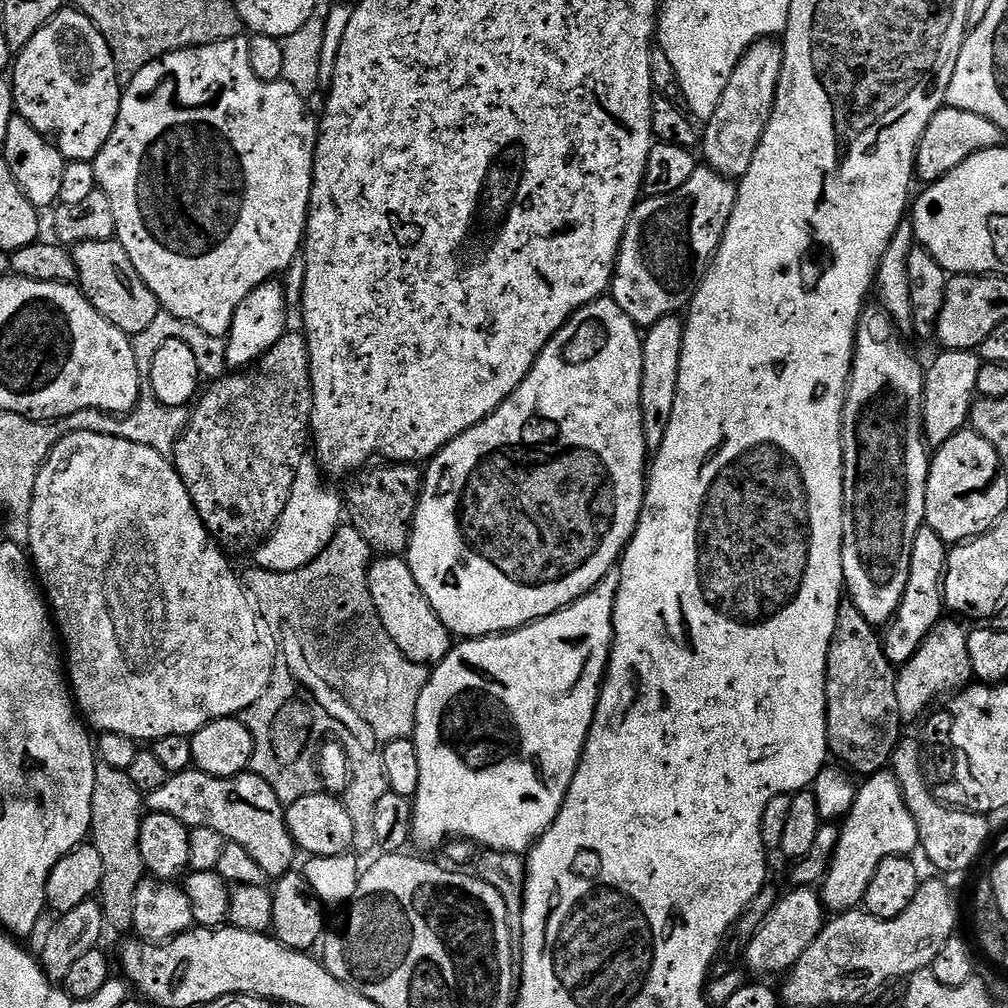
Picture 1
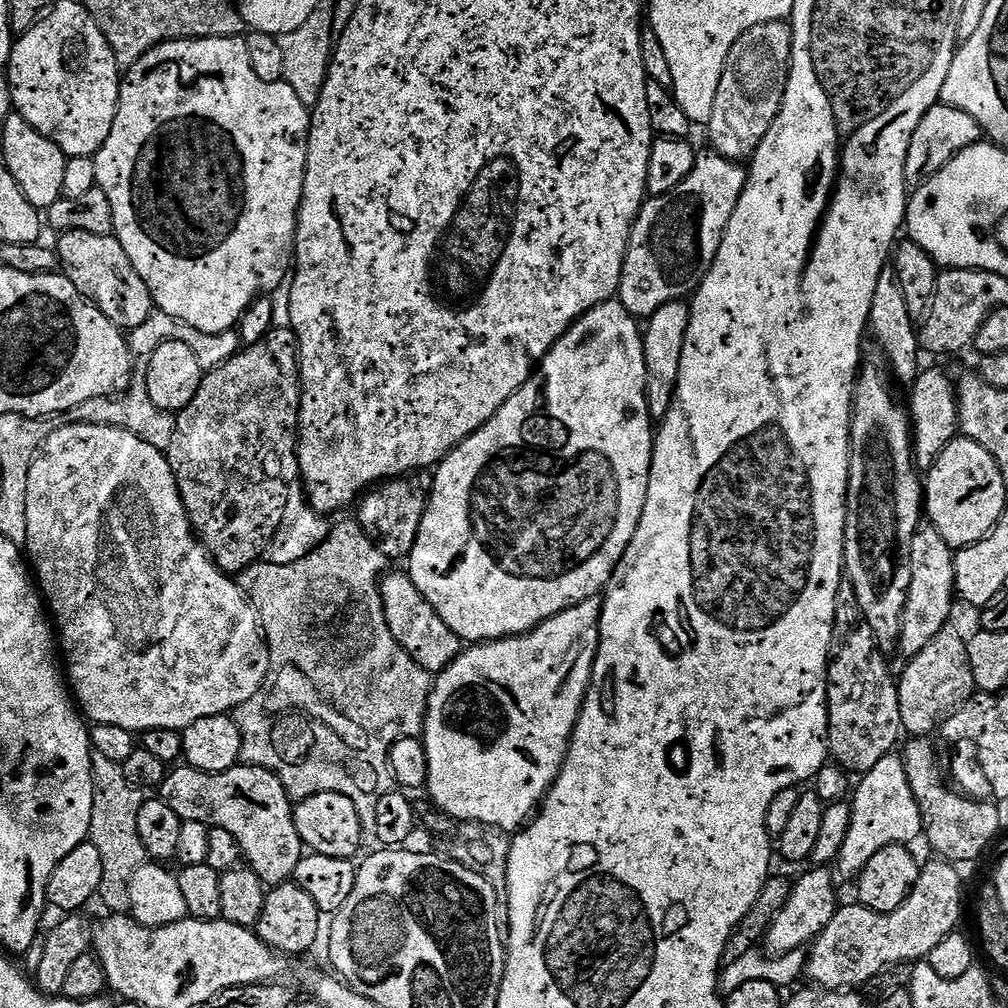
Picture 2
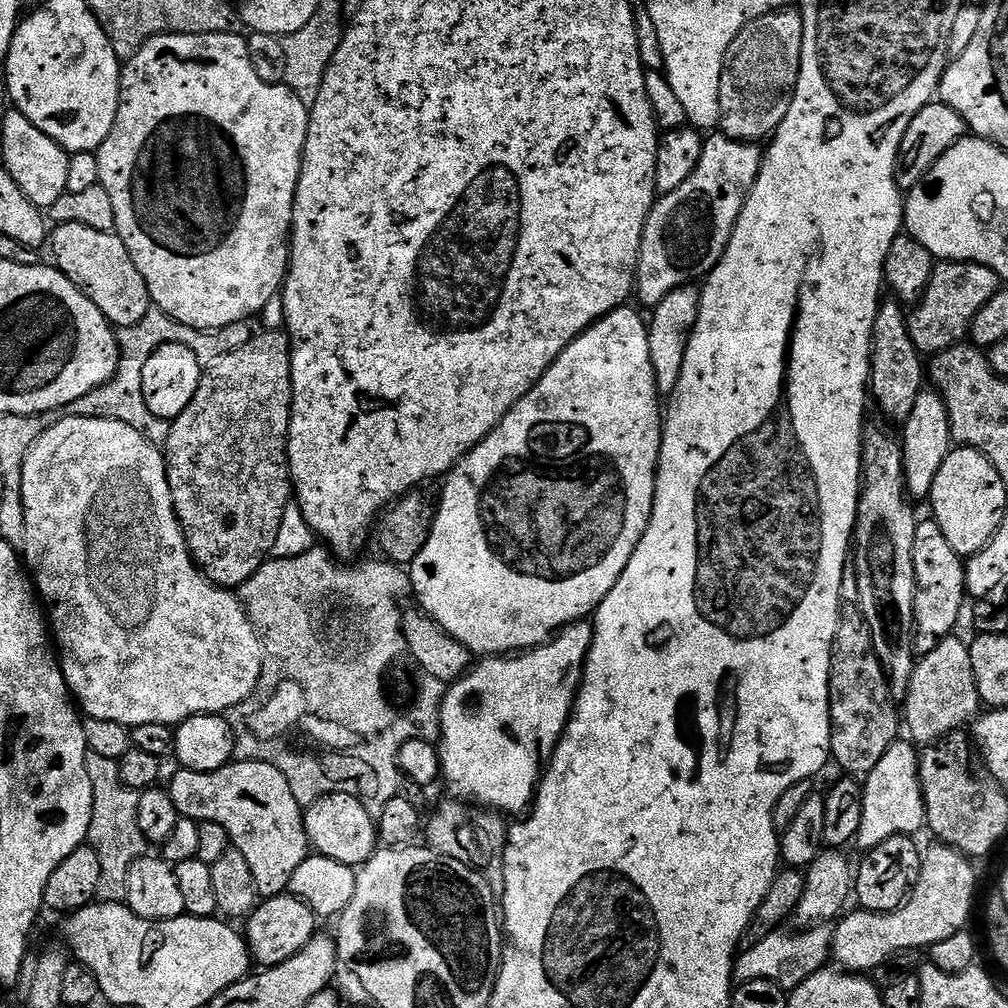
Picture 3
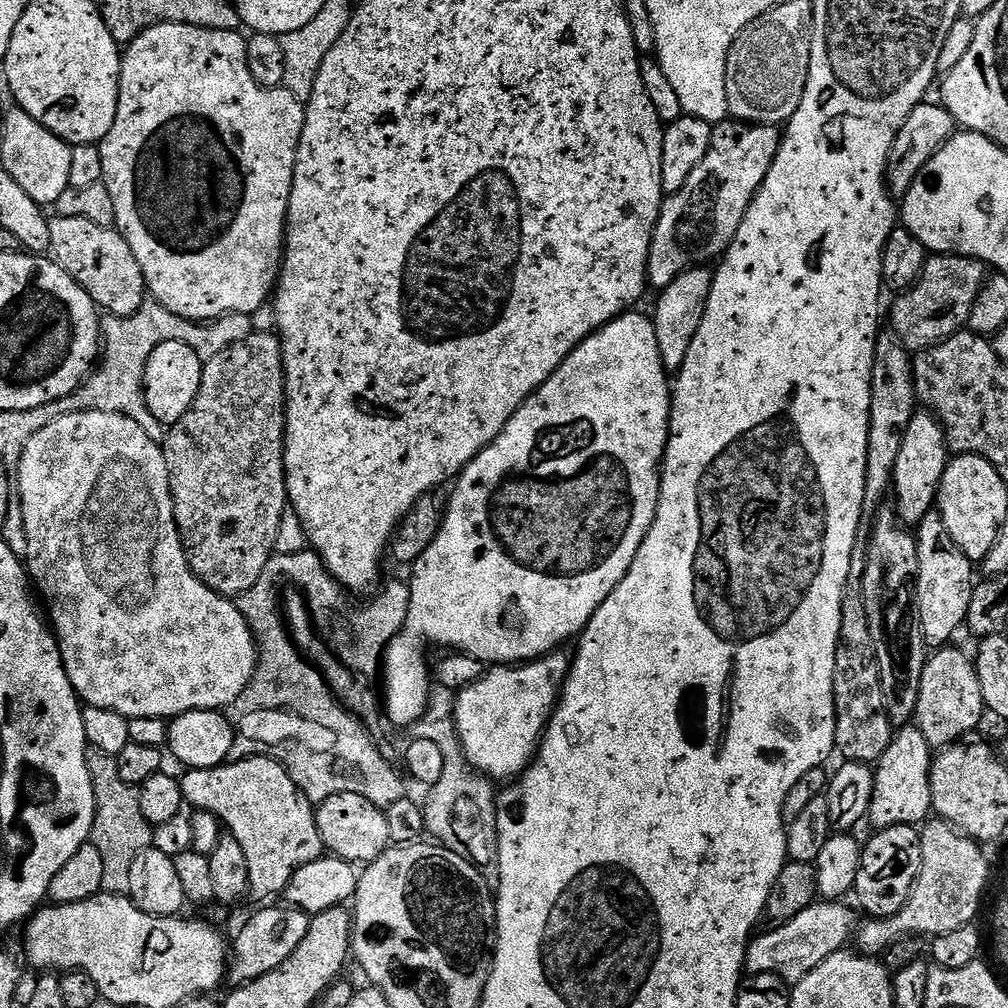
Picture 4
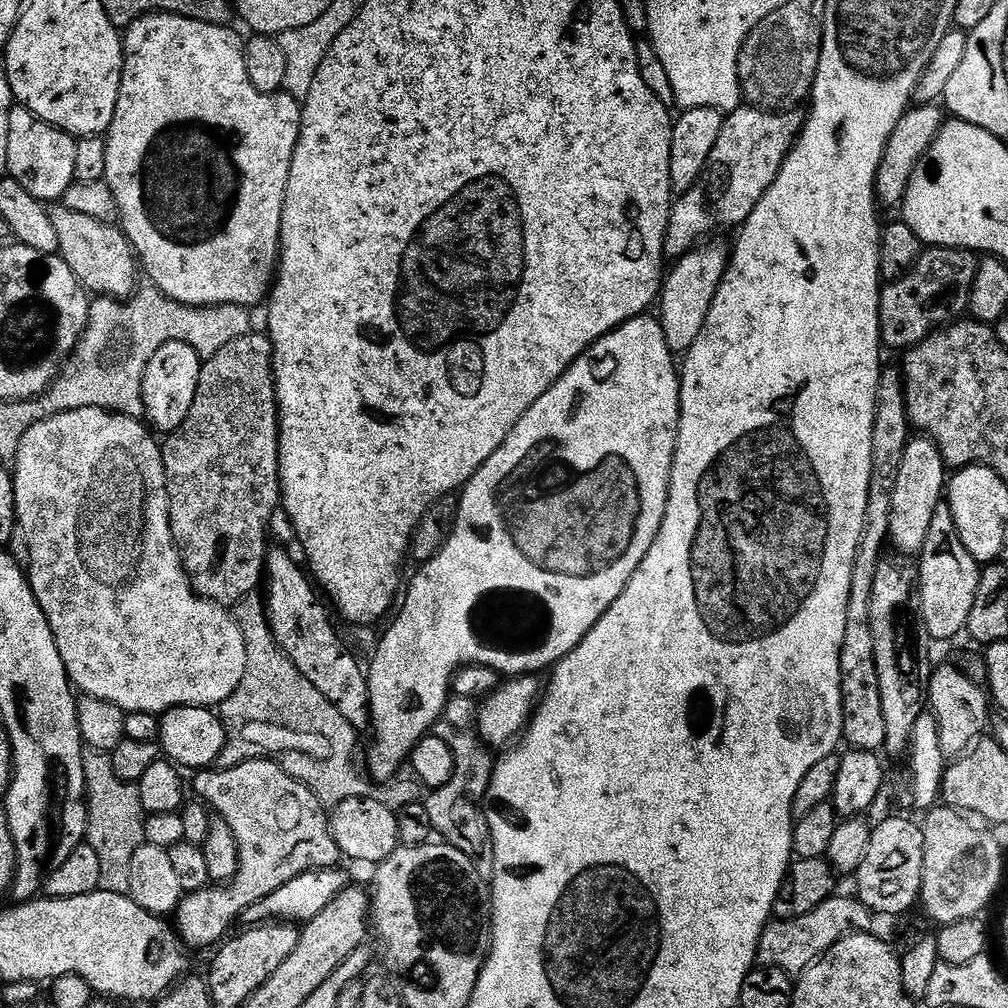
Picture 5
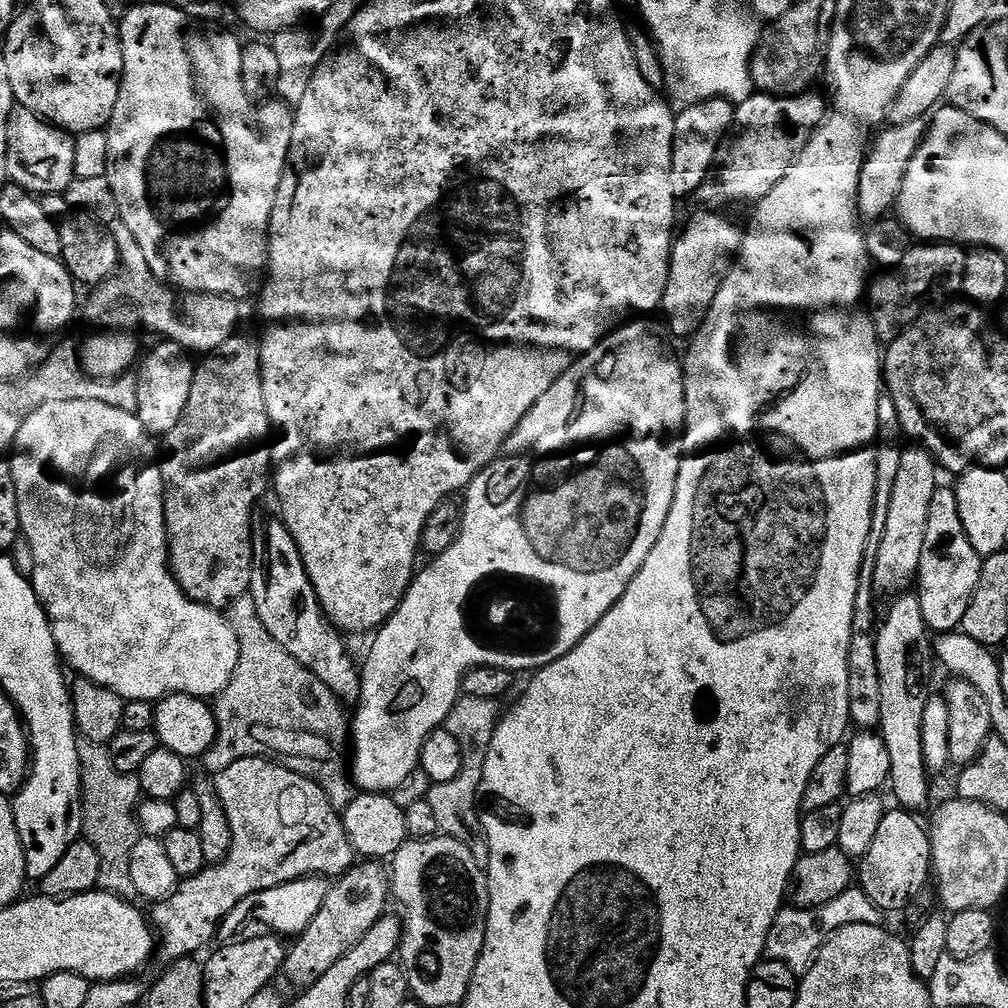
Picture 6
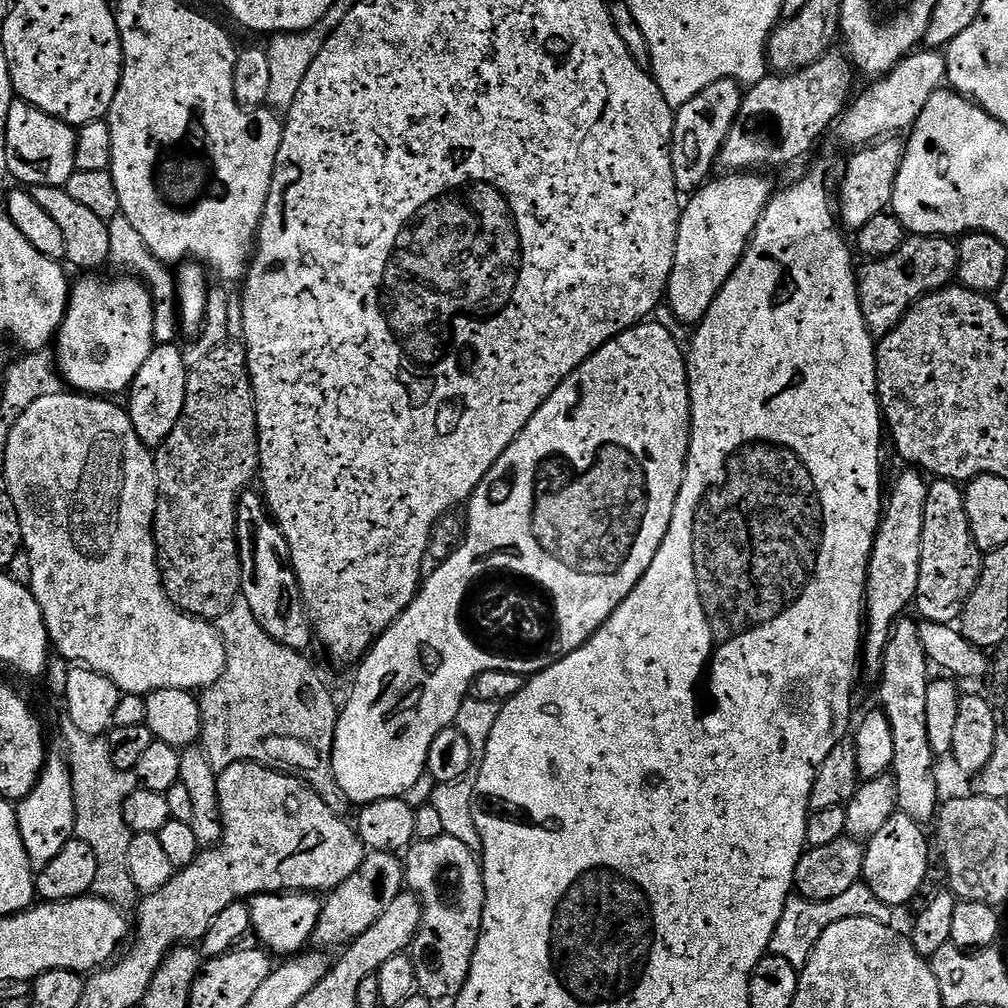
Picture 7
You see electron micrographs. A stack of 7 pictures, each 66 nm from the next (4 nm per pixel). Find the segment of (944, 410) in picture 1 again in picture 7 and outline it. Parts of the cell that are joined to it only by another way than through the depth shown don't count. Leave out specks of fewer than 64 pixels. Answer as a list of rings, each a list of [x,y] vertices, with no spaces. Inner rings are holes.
[[[904,470],[900,477],[892,484],[892,493],[887,493],[886,503],[882,508],[880,529],[876,532],[872,553],[868,559],[868,577],[864,587],[864,609],[866,613],[866,627],[862,632],[862,665],[868,671],[872,682],[879,681],[880,671],[884,668],[886,646],[892,637],[892,629],[897,620],[905,615],[907,608],[913,607],[918,590],[918,574],[920,573],[920,559],[922,558],[922,518],[926,518],[926,494],[929,481],[925,473],[919,470]]]

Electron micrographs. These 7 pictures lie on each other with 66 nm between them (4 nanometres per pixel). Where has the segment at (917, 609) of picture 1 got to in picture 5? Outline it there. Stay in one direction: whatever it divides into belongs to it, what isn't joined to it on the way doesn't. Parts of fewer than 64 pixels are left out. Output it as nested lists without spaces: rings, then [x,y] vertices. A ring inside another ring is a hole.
[[[941,502],[938,510],[934,510],[930,530],[926,533],[926,542],[918,553],[919,560],[918,607],[920,618],[924,622],[924,631],[933,641],[952,640],[968,627],[982,568],[974,558],[970,558],[970,550],[962,546],[962,538],[958,538],[958,530],[954,526],[947,503]]]

